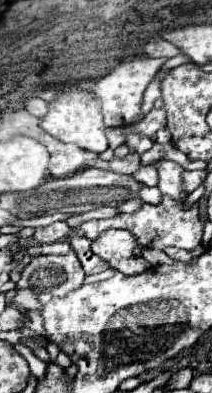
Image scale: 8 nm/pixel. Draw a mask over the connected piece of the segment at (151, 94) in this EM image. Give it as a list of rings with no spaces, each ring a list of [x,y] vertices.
[[[155,78],[149,88],[145,90],[145,98],[143,98],[143,110],[145,108],[153,108],[153,102],[161,98],[161,78]]]

